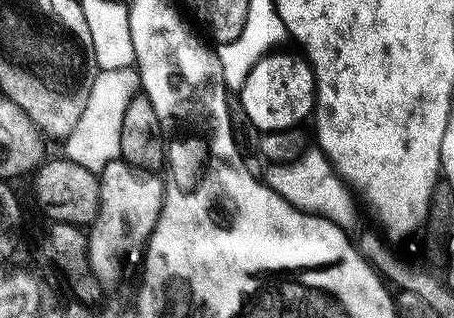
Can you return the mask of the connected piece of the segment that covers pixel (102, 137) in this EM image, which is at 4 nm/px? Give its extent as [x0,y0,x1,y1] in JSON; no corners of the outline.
[64,69,141,175]

